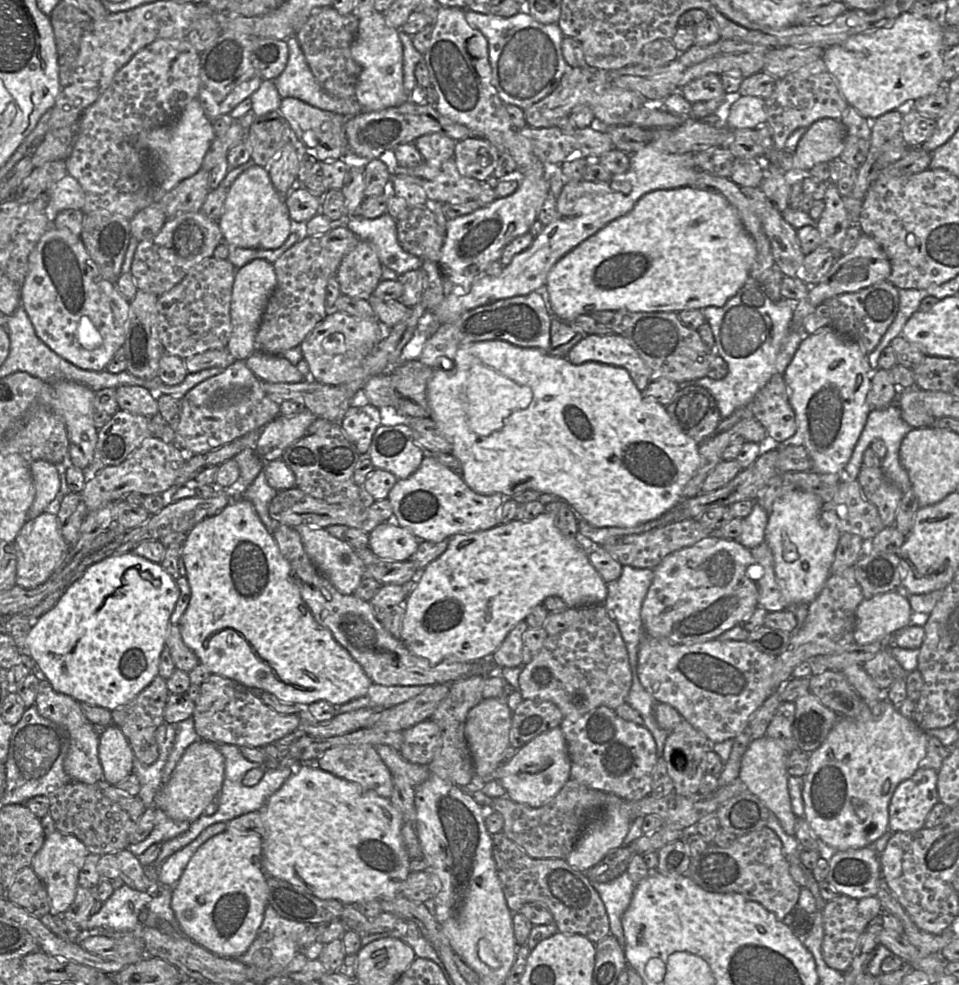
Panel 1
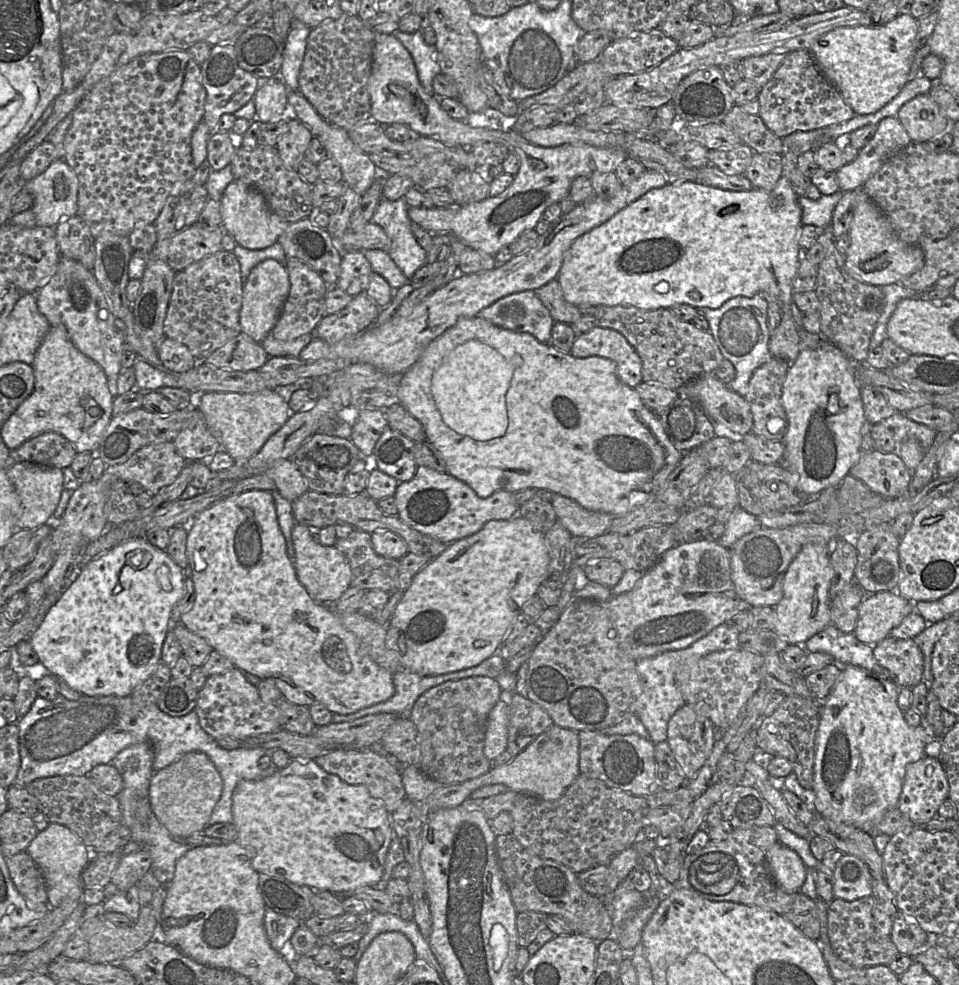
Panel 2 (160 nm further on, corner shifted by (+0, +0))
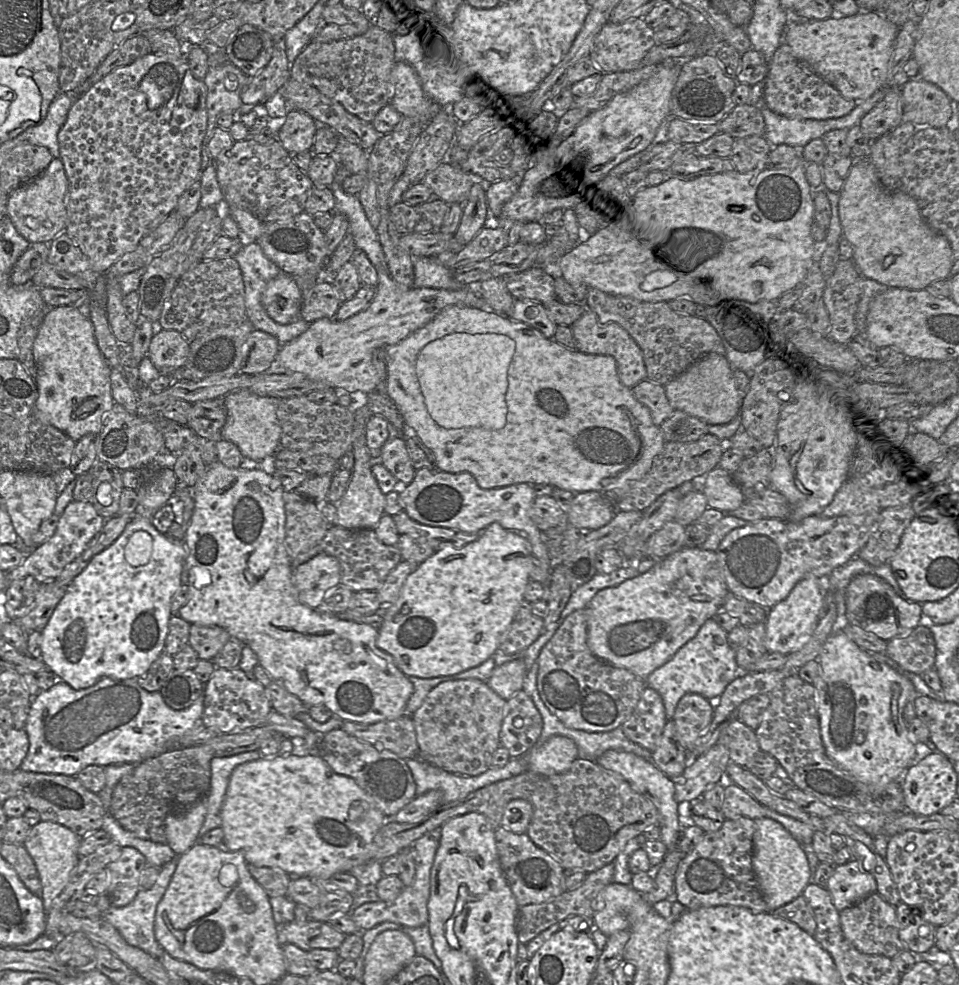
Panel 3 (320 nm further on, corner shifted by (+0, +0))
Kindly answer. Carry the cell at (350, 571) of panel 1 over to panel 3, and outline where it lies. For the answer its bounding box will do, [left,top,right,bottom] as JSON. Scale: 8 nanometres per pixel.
[294,553,341,608]

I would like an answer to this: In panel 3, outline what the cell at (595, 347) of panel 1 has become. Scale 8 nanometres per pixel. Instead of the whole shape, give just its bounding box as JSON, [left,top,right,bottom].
[570,309,646,389]

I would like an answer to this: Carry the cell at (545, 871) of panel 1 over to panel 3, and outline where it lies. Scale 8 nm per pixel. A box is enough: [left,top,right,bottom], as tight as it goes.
[495,827,566,907]

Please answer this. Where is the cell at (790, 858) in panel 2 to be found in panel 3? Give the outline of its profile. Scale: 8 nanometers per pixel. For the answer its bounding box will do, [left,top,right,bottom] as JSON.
[752,818,810,912]

